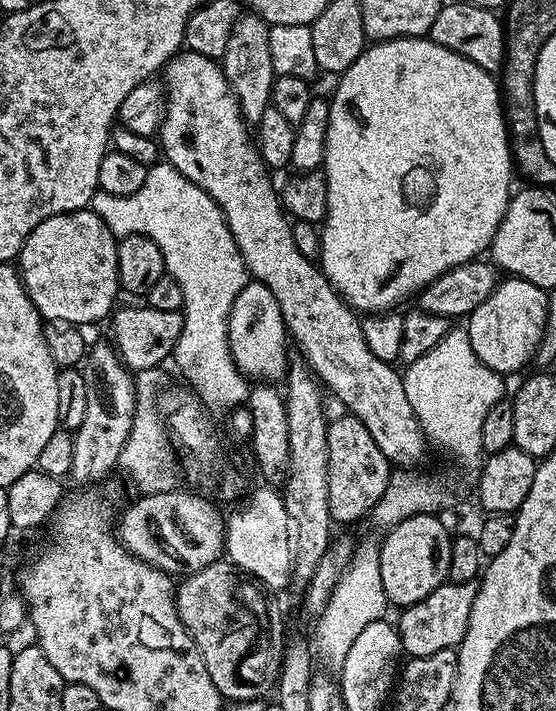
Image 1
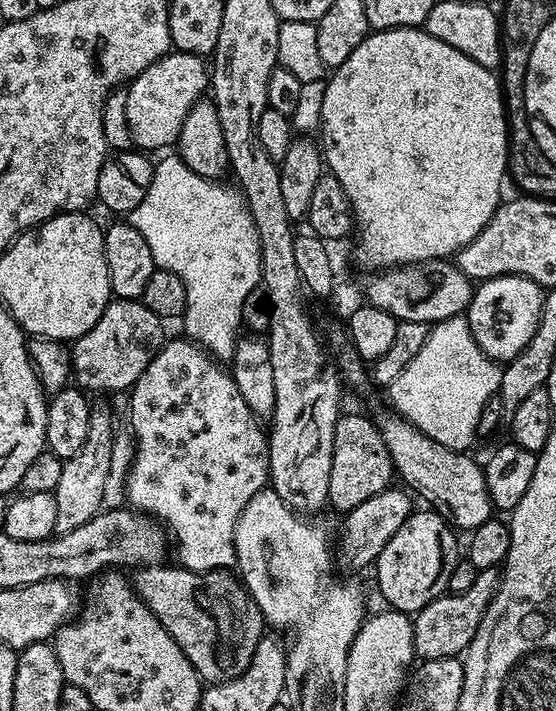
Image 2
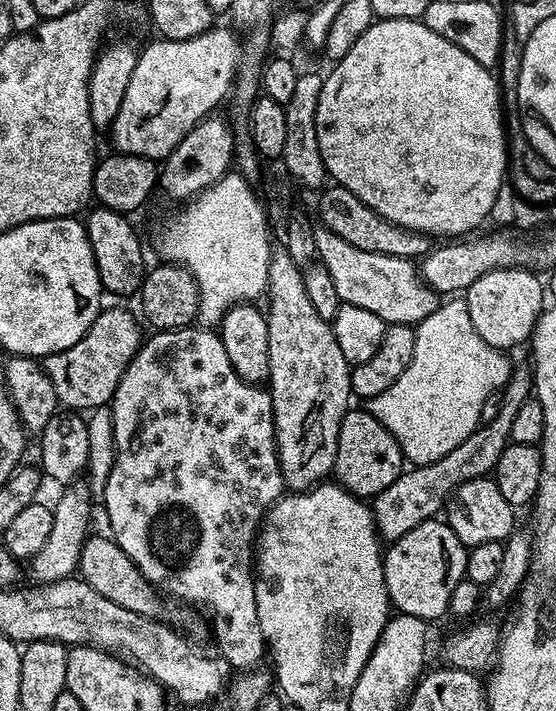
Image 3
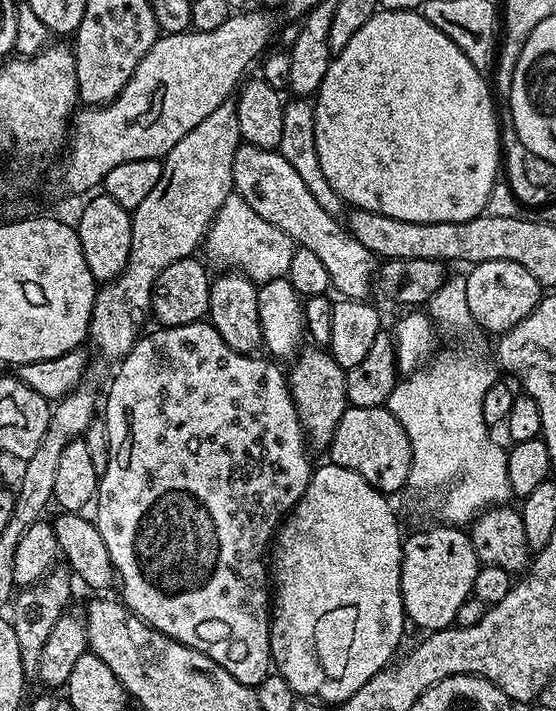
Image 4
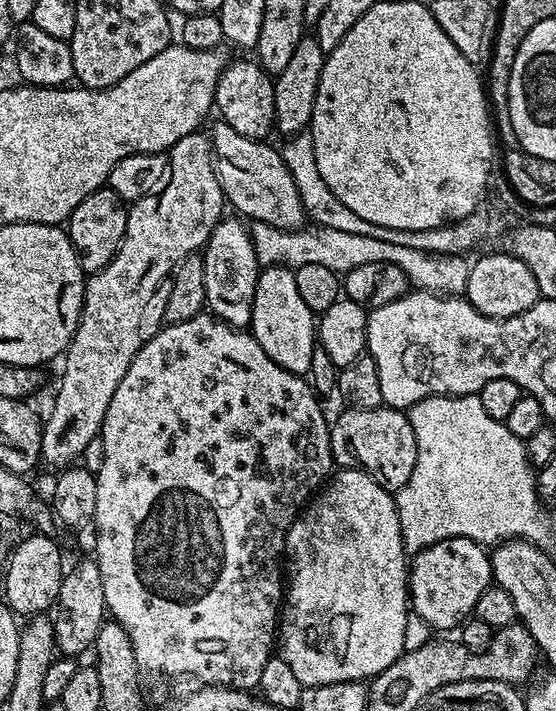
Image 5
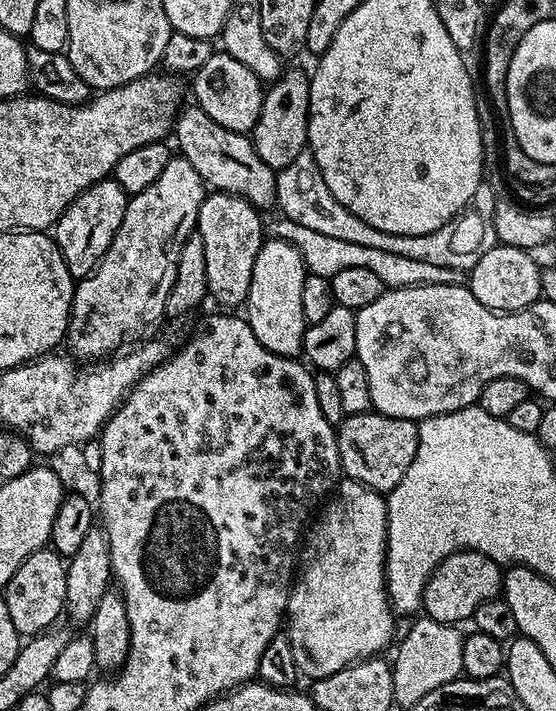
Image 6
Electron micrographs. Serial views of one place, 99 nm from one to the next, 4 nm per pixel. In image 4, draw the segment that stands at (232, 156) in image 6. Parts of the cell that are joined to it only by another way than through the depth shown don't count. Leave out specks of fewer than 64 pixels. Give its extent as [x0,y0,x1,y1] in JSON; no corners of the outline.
[232,143,378,300]

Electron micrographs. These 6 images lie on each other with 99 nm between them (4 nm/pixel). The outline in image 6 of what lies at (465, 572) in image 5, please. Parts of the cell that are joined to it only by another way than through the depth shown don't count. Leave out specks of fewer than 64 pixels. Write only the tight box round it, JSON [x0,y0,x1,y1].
[422,552,503,626]

